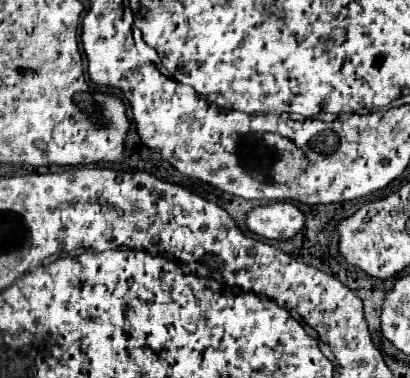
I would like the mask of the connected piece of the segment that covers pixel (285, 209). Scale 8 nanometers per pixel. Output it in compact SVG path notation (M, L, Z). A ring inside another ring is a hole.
M271 203L255 207L247 215L247 227L263 239L293 239L305 227L305 215L293 203Z

